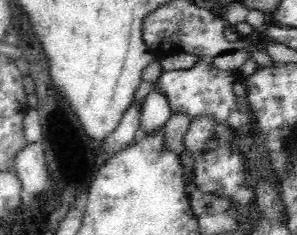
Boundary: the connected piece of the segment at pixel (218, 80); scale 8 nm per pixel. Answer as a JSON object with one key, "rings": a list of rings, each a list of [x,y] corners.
{"rings":[[[201,57],[193,68],[163,71],[155,88],[163,92],[169,100],[173,114],[185,112],[192,120],[203,113],[212,114],[218,122],[227,124],[228,117],[237,110],[235,103],[235,82],[237,75],[231,71],[224,71],[214,65],[213,57]]]}

